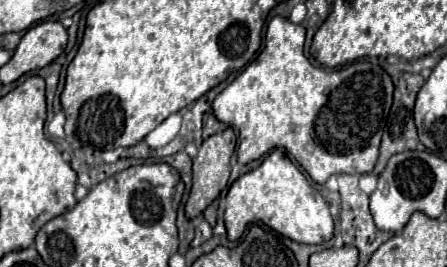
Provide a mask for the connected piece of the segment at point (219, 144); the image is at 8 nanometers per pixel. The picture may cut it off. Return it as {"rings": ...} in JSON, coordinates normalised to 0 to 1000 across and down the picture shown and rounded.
{"rings":[[[510,476],[470,506],[443,558],[434,596],[434,693],[416,760],[416,813],[447,805],[506,700],[515,663],[515,588],[528,551],[528,506]]]}

